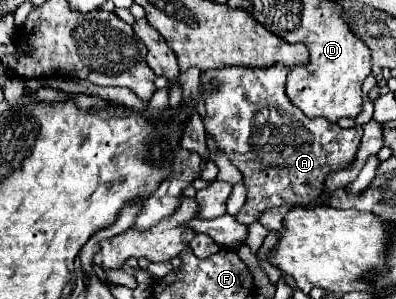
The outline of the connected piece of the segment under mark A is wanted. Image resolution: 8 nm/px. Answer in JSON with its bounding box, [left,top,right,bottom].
[201,66,363,224]

